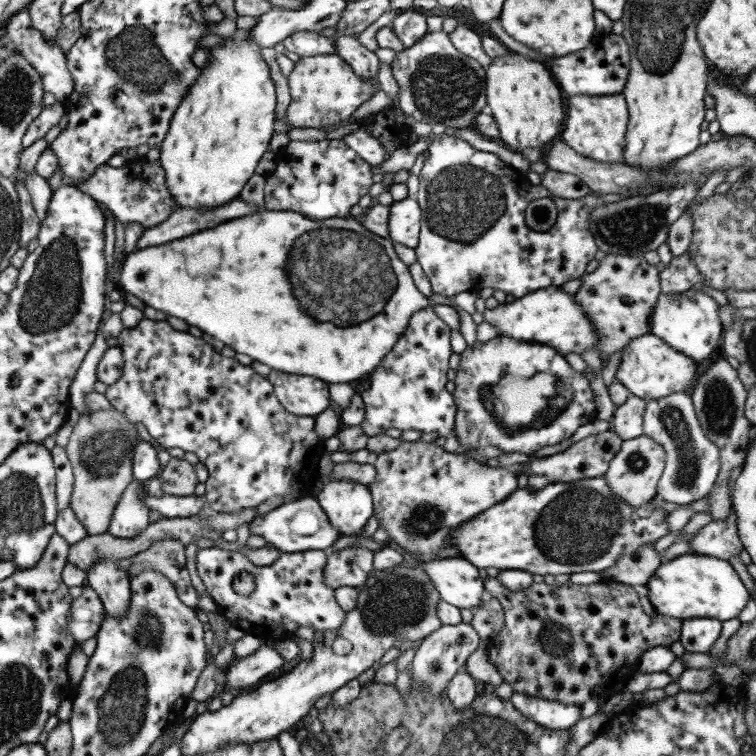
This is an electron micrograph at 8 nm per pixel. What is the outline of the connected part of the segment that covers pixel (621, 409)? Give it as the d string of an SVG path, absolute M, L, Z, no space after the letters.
M629 394L624 404L617 405L612 415L612 432L627 441L642 435L642 415L646 402Z

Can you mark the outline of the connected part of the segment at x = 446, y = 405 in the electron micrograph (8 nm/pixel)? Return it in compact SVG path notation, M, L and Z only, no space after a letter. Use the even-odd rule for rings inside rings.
M430 305L414 312L405 329L368 378L368 388L358 394L364 416L358 428L369 438L389 428L400 431L438 433L447 437L454 430L456 407L445 389L447 360L451 356L450 328L433 312Z

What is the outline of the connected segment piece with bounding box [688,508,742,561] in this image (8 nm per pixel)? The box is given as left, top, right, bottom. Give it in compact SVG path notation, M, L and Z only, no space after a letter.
M729 508L729 516L725 520L710 521L692 537L688 543L693 554L713 556L727 561L733 555L739 556L742 549L736 534L733 508Z

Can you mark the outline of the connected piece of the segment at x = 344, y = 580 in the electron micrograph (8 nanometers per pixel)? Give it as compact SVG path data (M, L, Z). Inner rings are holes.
M347 547L327 555L323 565L323 582L336 589L339 587L361 588L371 572L373 553L365 547Z

